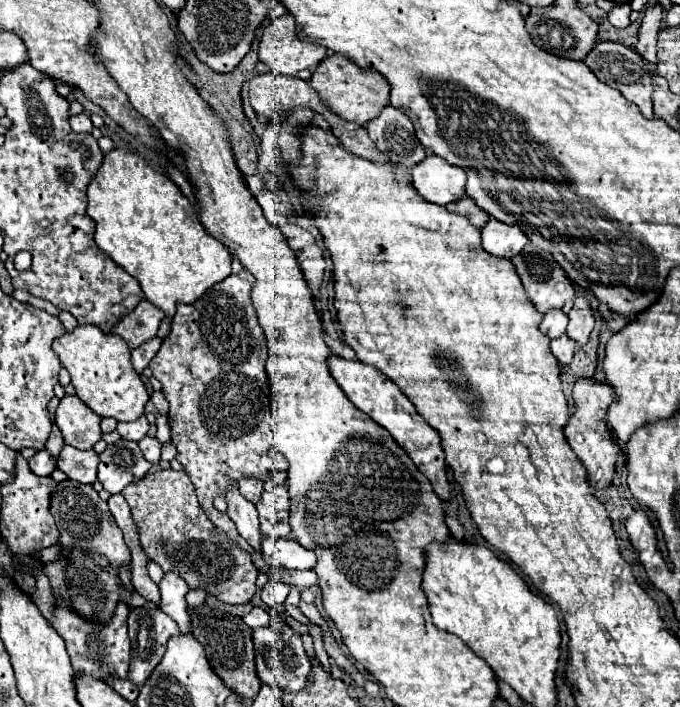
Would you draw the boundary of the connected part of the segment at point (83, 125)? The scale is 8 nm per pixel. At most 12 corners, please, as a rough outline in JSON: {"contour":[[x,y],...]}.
{"contour":[[89,115],[71,117],[71,129],[75,133],[91,133],[93,123]]}

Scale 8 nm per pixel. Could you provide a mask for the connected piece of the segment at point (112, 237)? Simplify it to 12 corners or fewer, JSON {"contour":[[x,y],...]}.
{"contour":[[129,149],[87,185],[95,243],[167,317],[231,275],[179,187]]}

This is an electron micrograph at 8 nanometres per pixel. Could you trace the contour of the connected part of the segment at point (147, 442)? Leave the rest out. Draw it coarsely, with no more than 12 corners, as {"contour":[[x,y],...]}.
{"contour":[[155,437],[139,441],[143,457],[153,465],[161,459],[161,443]]}

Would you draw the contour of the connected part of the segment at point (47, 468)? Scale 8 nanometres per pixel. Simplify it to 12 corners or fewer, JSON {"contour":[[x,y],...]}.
{"contour":[[47,449],[31,457],[29,467],[39,477],[49,477],[57,461]]}

